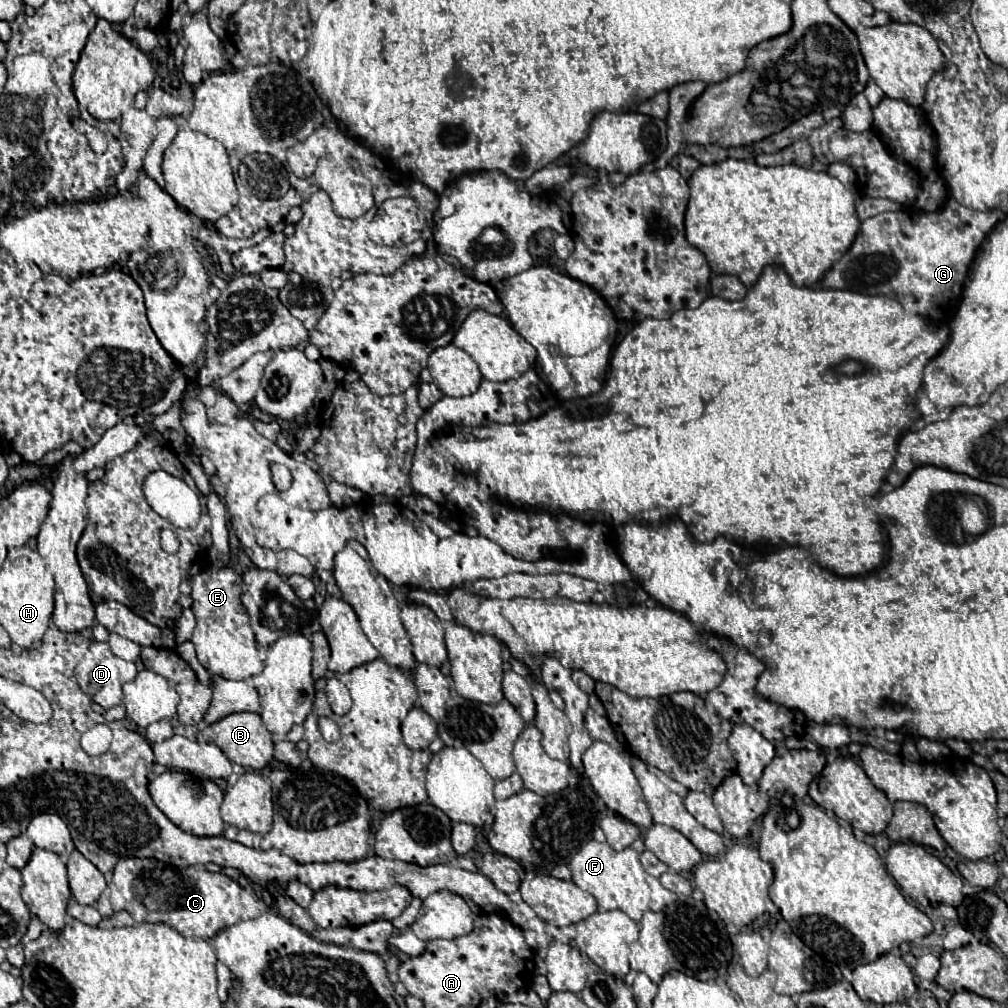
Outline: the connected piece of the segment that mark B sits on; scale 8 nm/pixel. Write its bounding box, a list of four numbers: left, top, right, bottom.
[201,713,273,771]

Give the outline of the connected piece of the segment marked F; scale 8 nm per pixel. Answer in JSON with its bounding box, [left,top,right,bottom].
[569,839,675,921]

